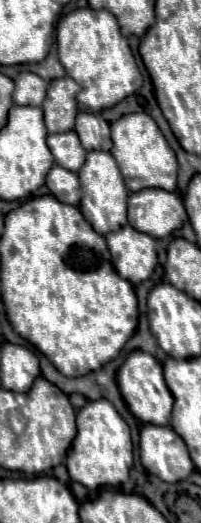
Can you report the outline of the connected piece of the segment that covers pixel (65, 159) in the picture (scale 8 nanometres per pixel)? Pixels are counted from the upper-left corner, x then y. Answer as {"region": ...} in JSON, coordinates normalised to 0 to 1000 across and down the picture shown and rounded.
{"region":[[[373,250],[234,258],[234,277],[274,300],[274,312],[343,327],[393,327],[423,312],[433,289],[403,281],[403,270]]]}

